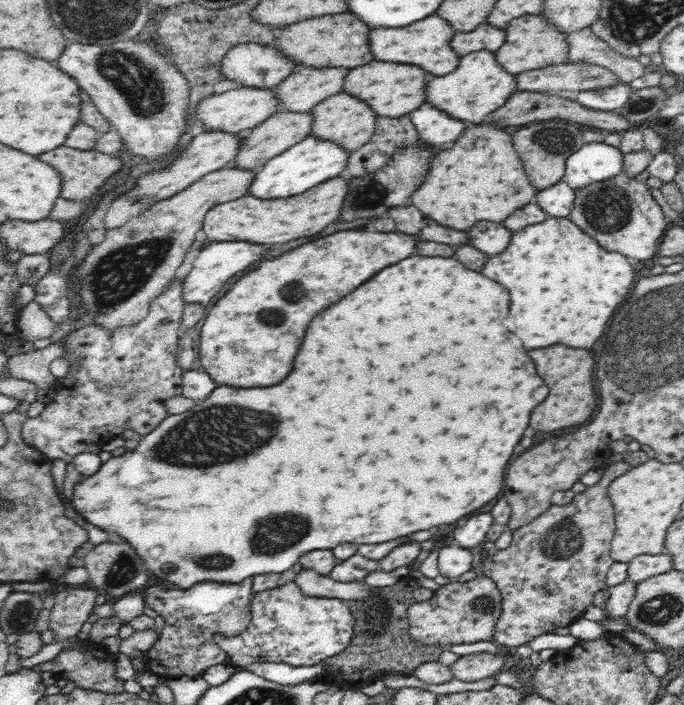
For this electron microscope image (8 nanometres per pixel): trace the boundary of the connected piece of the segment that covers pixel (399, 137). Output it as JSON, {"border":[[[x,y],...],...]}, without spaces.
{"border":[[[409,116],[402,118],[378,117],[372,138],[349,156],[343,175],[364,176],[380,170],[390,160],[392,152],[400,146],[410,146],[420,141],[418,131]]]}

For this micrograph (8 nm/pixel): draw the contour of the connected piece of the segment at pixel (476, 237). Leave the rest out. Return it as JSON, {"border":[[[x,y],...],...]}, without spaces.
{"border":[[[478,222],[470,228],[470,244],[486,254],[500,254],[508,248],[512,232],[496,222]]]}

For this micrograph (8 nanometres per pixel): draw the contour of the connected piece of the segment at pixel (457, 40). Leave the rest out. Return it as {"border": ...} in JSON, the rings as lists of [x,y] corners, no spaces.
{"border":[[[486,22],[478,26],[476,30],[456,33],[451,46],[462,57],[479,50],[496,52],[502,48],[506,37],[504,28]]]}

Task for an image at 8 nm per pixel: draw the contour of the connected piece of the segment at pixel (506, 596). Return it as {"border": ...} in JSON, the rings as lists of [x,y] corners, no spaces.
{"border":[[[623,462],[614,464],[602,474],[598,484],[589,486],[577,494],[567,505],[552,505],[531,524],[513,530],[512,542],[506,549],[498,549],[492,556],[483,558],[483,573],[489,576],[502,595],[502,614],[495,626],[493,642],[504,646],[527,644],[537,636],[551,633],[554,628],[564,628],[583,616],[596,593],[607,586],[606,574],[612,566],[611,544],[615,532],[615,516],[608,499],[608,486],[619,476],[626,474],[632,465]]]}

